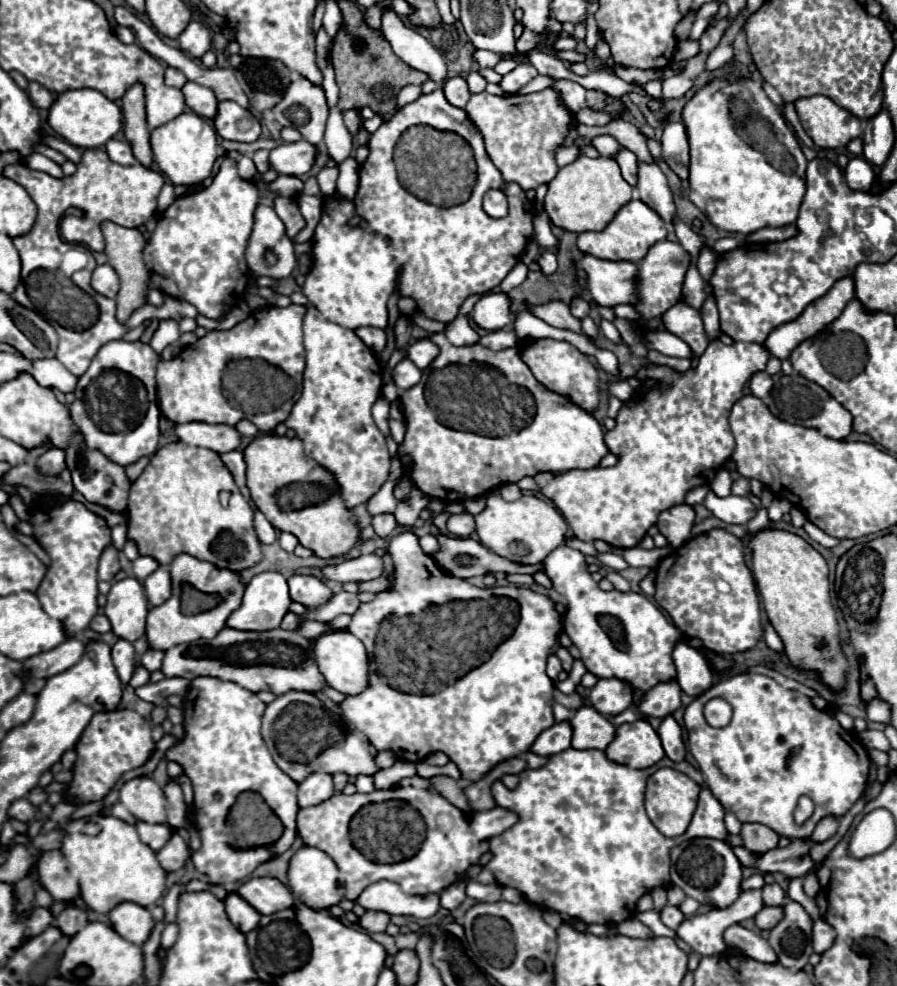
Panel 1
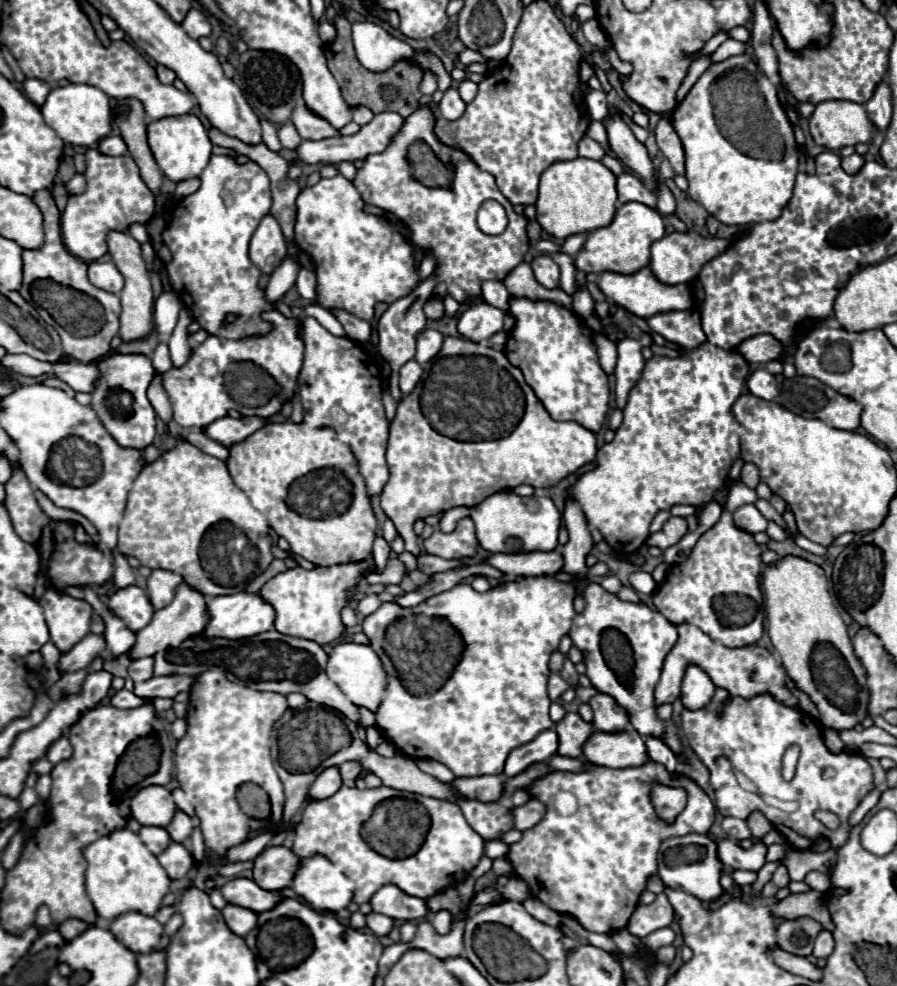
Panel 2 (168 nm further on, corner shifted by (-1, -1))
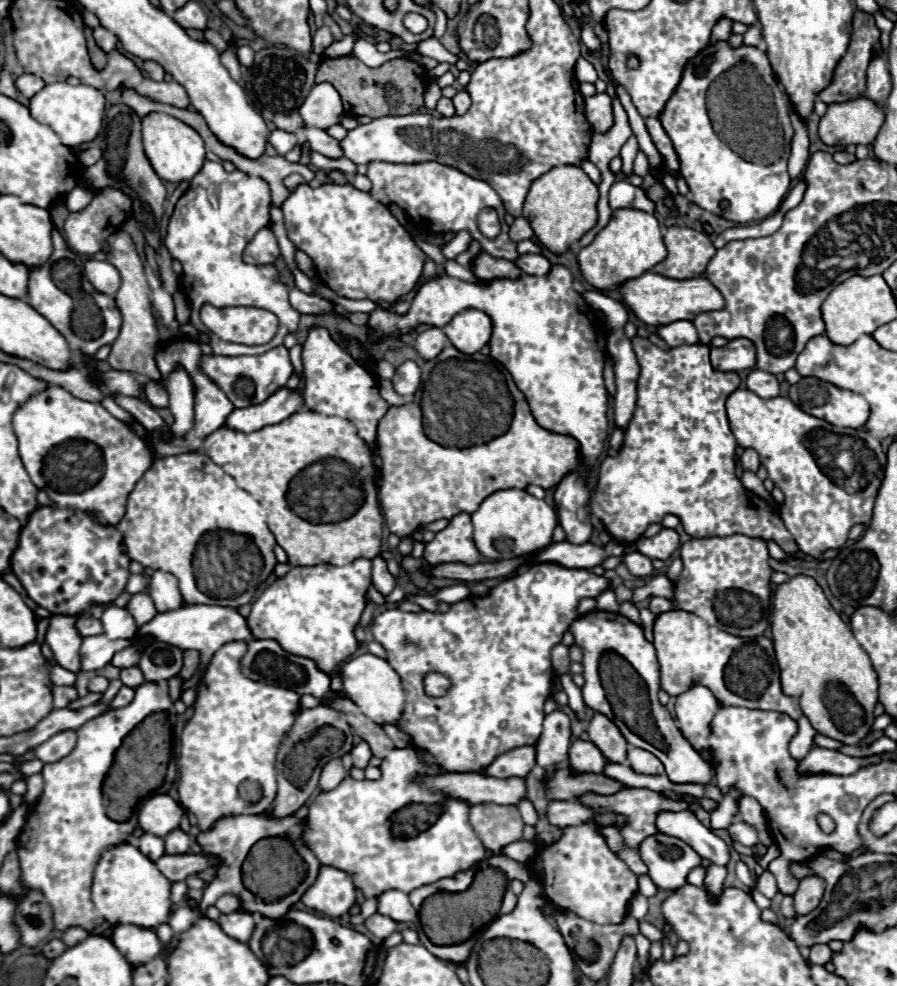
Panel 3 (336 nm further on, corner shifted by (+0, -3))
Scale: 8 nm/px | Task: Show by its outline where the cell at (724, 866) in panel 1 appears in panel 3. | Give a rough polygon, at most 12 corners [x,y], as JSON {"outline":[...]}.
{"outline":[[661,833],[639,855],[659,889],[677,891],[701,857],[685,841]]}

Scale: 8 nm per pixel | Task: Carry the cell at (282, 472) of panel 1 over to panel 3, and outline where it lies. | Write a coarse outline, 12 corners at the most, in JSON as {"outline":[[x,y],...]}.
{"outline":[[303,408],[203,453],[289,565],[381,551],[373,455]]}

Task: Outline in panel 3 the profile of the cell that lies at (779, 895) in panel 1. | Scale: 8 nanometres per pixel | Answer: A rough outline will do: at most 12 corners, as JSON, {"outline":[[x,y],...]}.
{"outline":[[773,873],[757,879],[757,891],[773,899],[779,893]]}

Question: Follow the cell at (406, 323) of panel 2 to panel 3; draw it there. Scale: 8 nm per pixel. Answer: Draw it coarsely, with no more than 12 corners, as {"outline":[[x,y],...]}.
{"outline":[[457,233],[445,247],[443,257],[455,259],[469,247],[469,233]]}

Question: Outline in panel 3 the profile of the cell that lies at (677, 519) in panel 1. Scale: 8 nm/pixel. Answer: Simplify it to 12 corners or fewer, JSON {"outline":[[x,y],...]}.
{"outline":[[675,529],[641,537],[637,551],[649,559],[669,559],[679,549]]}

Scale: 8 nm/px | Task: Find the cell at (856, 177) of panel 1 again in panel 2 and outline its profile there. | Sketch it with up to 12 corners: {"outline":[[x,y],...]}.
{"outline":[[858,153],[842,157],[842,169],[856,173],[864,165]]}

